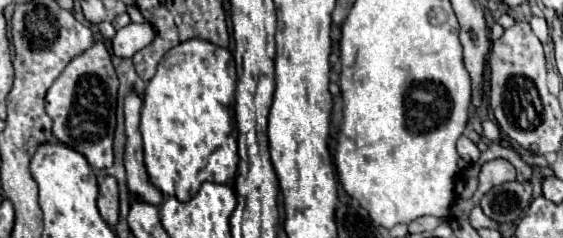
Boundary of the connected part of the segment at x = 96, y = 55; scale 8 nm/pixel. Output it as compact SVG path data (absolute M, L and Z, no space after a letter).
M102 42L94 44L94 50L86 50L74 58L64 72L56 78L46 94L46 112L54 122L54 136L58 142L72 146L72 150L84 154L92 168L112 166L112 138L116 128L116 90L118 78L112 68L110 54Z

